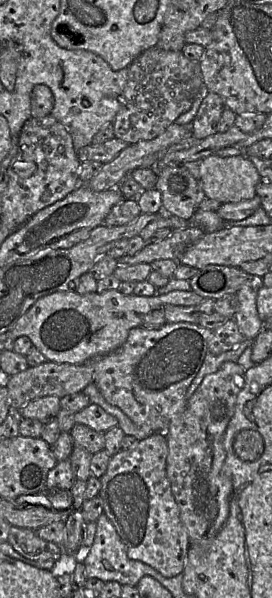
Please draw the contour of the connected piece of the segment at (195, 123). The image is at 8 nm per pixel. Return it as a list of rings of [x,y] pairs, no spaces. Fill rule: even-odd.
[[[207,92],[191,123],[191,133],[199,140],[218,132],[218,125],[225,105],[216,93]]]

